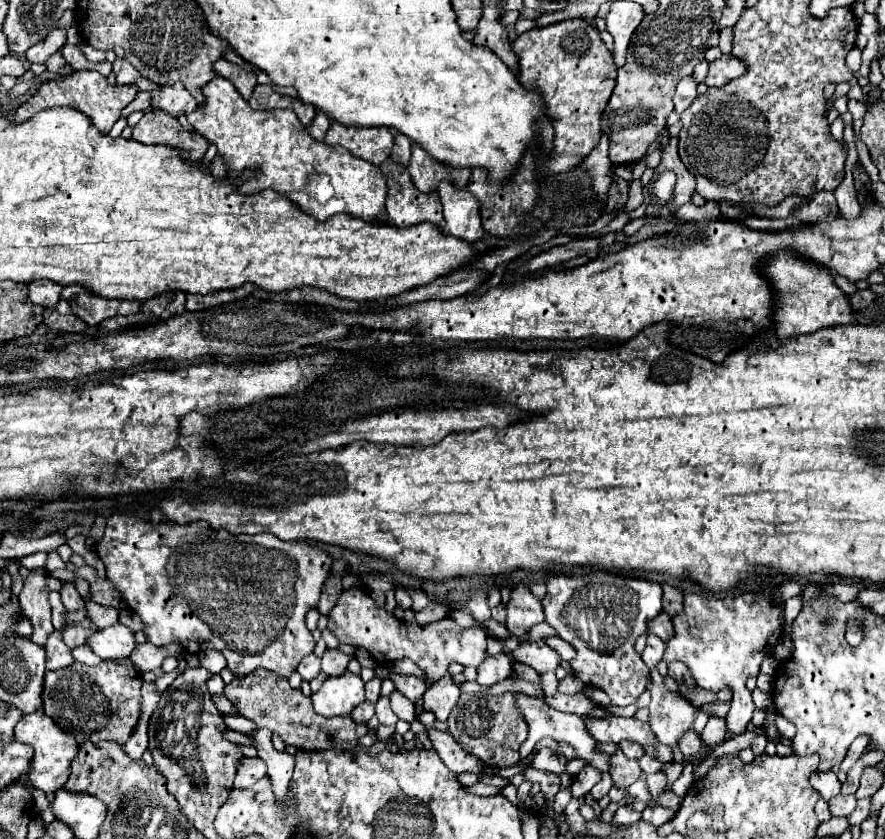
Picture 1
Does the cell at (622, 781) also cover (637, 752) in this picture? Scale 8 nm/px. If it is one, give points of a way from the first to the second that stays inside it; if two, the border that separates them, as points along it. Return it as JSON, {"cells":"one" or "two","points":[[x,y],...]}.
{"cells":"two","points":[[618,748],[625,754],[625,757],[627,757],[627,759],[638,760]]}

